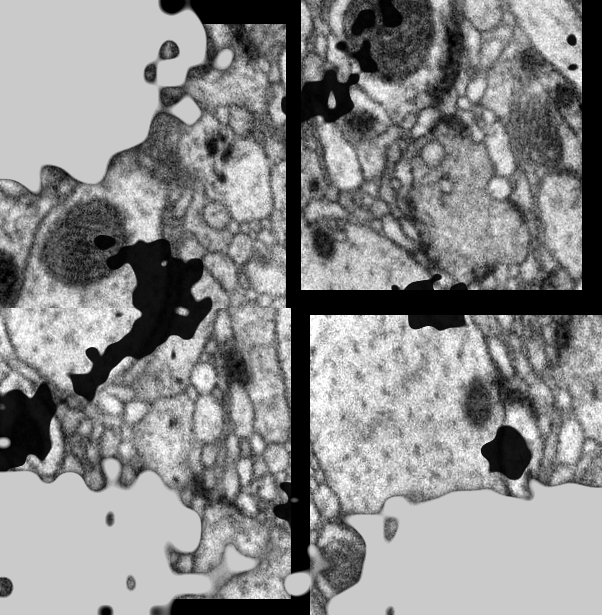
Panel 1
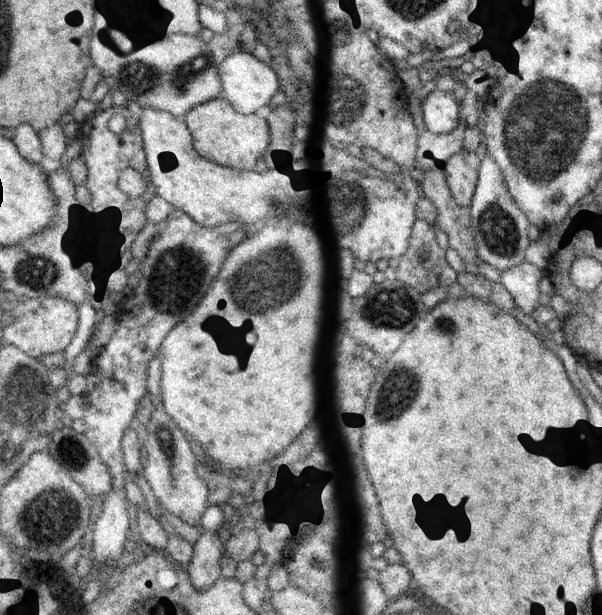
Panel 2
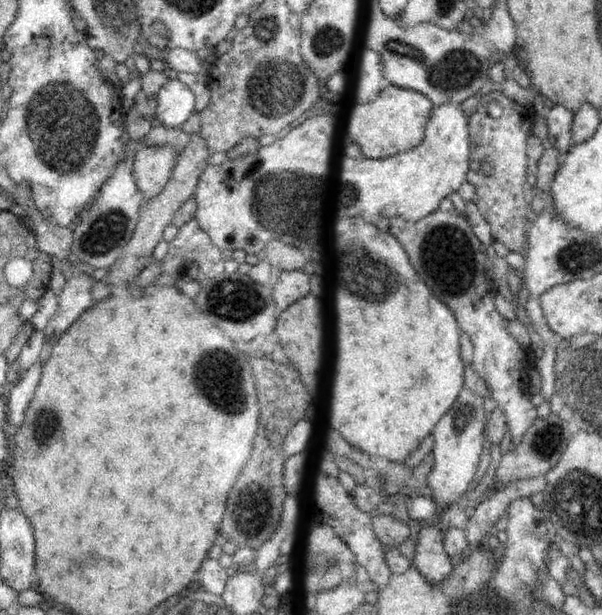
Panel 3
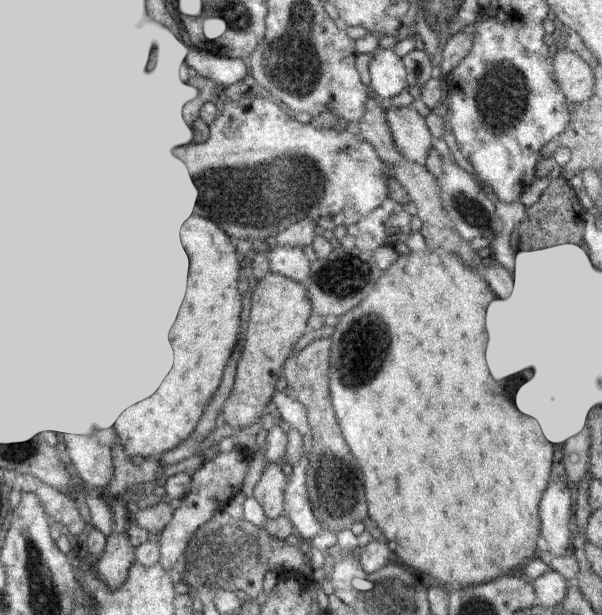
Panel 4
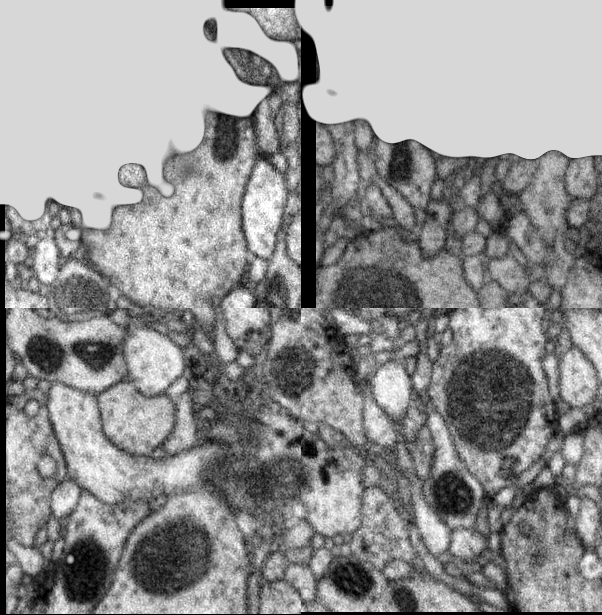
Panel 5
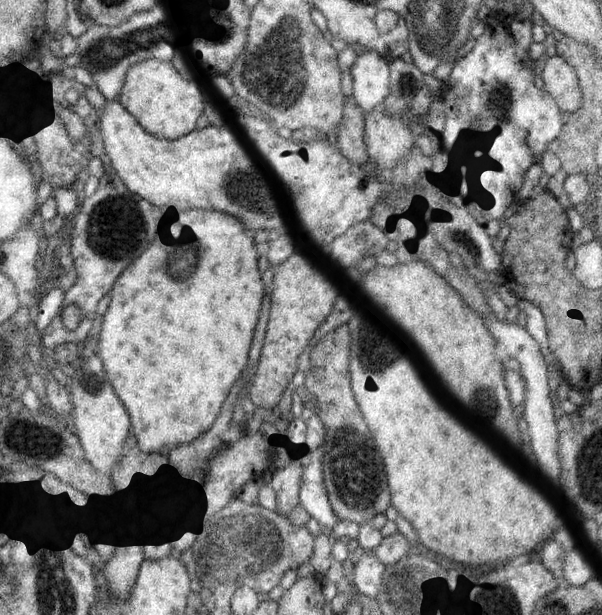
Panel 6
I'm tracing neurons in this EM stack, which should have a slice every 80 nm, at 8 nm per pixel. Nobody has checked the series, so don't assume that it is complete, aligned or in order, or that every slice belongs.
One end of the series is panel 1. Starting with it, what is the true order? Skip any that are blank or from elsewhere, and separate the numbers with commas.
1, 5, 2, 3, 4, 6

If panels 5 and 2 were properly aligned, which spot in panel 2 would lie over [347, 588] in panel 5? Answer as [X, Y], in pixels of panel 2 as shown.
[385, 317]

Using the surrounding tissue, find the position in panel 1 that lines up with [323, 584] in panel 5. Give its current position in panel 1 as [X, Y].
[244, 267]

